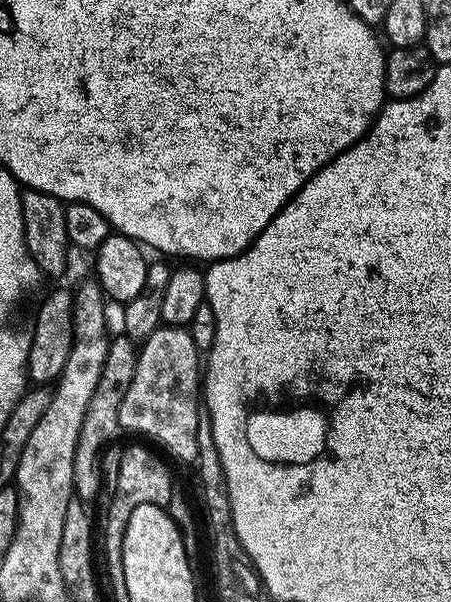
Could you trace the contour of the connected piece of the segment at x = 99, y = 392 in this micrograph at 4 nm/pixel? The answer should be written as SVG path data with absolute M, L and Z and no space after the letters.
M119 334L112 339L109 354L101 372L101 382L97 382L97 390L93 390L93 402L89 402L89 410L85 410L85 422L81 422L77 454L73 454L75 496L84 502L91 502L103 484L103 472L99 469L99 455L102 454L103 447L115 435L120 435L119 411L121 410L121 402L125 398L125 390L129 390L129 382L133 382L138 357L139 348L132 337Z

